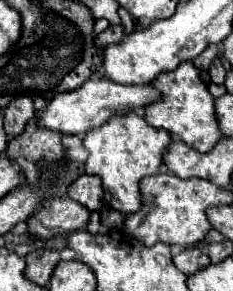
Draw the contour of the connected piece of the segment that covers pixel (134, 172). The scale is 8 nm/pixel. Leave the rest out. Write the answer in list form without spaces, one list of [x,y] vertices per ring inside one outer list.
[[[134,111],[126,113],[124,117],[112,117],[98,129],[90,129],[84,139],[84,147],[90,151],[86,161],[86,173],[98,175],[104,185],[104,203],[110,209],[120,213],[136,213],[142,207],[140,195],[140,181],[148,175],[156,175],[162,167],[162,157],[166,147],[170,147],[172,137],[166,129],[156,129],[138,117]]]

